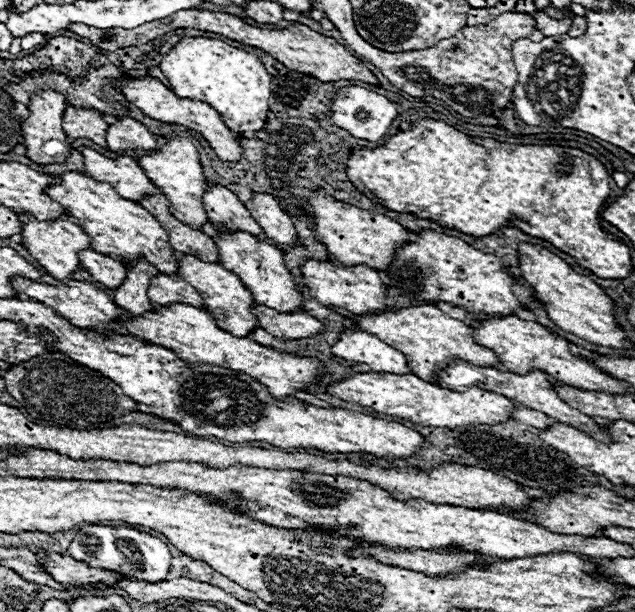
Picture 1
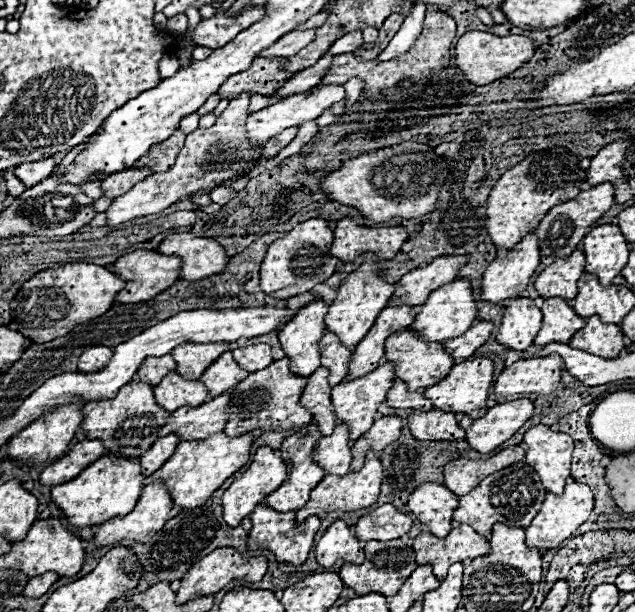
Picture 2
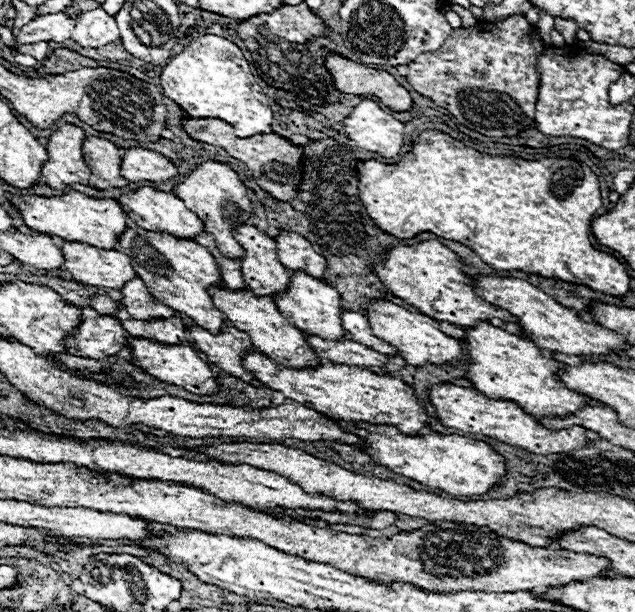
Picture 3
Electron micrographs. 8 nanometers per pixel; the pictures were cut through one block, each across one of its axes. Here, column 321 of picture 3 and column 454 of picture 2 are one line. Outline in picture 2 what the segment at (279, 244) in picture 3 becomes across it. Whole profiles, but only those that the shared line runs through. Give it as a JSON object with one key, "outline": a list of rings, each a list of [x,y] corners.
{"outline":[[[442,254],[424,268],[416,268],[404,274],[402,280],[398,282],[394,296],[390,298],[390,304],[414,304],[414,306],[424,304],[430,292],[456,280],[460,268],[466,266],[468,260],[470,260],[468,256]]]}

